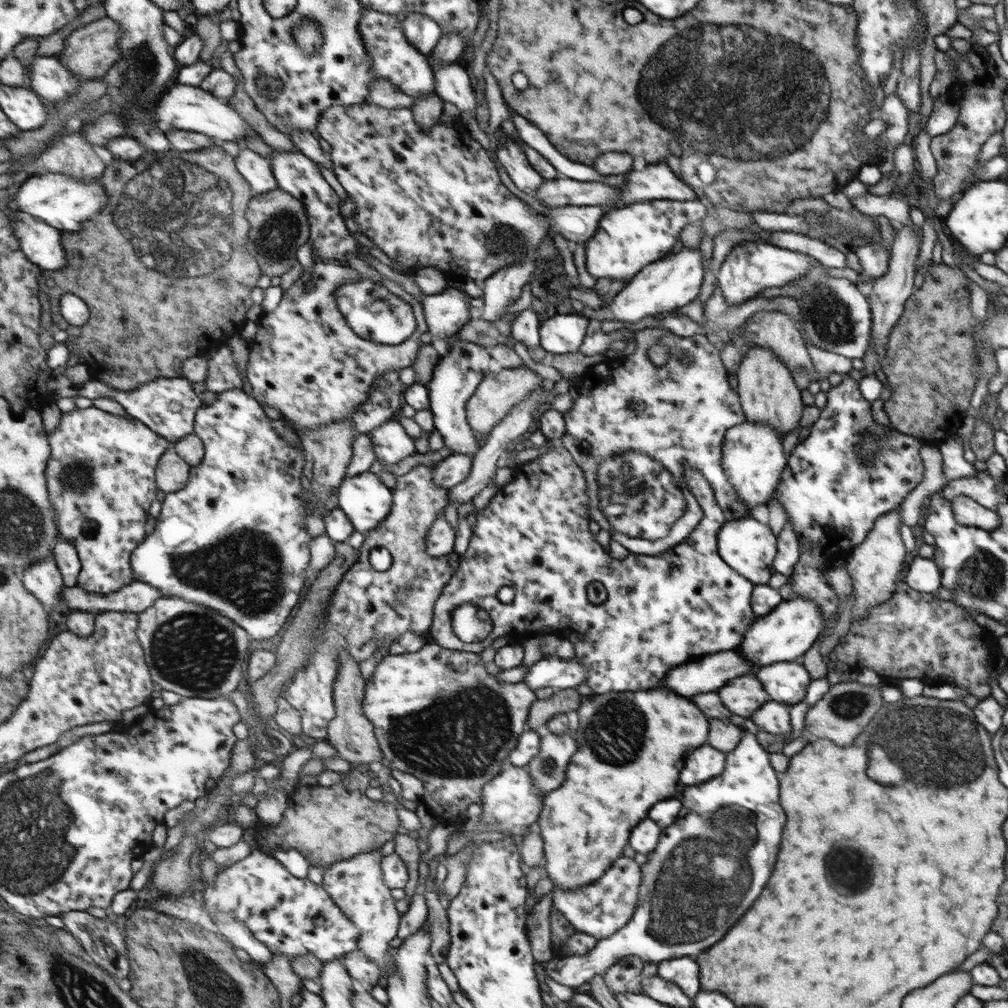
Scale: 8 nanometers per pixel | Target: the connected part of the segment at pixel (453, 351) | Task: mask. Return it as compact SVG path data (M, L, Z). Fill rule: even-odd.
M457 339L451 348L446 350L446 354L441 356L440 362L434 368L432 380L426 386L435 428L444 438L446 448L452 450L452 455L474 456L481 449L480 440L476 440L472 427L468 426L469 422L466 422L468 413L466 408L469 398L479 388L486 372L488 372L488 362L490 362L490 356L484 348L480 348L480 344L462 342Z

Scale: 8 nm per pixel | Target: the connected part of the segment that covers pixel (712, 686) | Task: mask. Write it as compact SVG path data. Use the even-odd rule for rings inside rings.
M736 649L714 653L708 658L703 657L670 670L664 688L674 694L682 694L684 698L704 692L716 692L728 680L752 672L746 662L750 660L744 660Z

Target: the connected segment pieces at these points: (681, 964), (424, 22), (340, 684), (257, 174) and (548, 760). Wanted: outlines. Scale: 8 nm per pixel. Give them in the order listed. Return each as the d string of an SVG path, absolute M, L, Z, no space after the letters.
M696 956L680 957L662 961L657 964L657 974L660 978L674 981L676 985L689 995L690 999L701 990L700 966L696 962Z
M408 13L403 21L404 36L420 54L427 56L438 44L442 28L426 14Z
M352 650L342 652L341 672L335 687L337 717L329 726L330 744L337 749L342 759L349 761L354 767L371 762L381 762L384 755L374 735L374 725L364 715L362 704L365 696L365 681L361 678L359 664L350 654Z
M242 148L237 157L240 172L253 186L255 194L268 193L280 188L280 182L274 172L274 164L262 154L248 148Z
M570 729L548 740L541 738L540 753L525 766L540 789L540 795L546 795L566 780L567 766L577 750L575 736L576 731Z

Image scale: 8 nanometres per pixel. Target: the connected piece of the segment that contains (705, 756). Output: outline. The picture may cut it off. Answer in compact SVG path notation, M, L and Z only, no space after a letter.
M700 746L698 750L694 750L694 754L690 754L690 766L686 766L686 770L682 770L682 782L688 786L706 782L725 772L724 751L716 750L712 746Z

